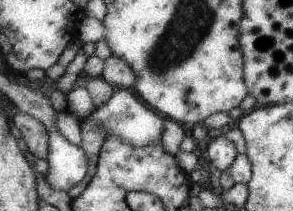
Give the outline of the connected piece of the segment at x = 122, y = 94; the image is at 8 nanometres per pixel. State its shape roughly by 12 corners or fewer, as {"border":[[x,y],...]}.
{"border":[[119,88],[91,115],[136,147],[160,141],[166,117]]}

